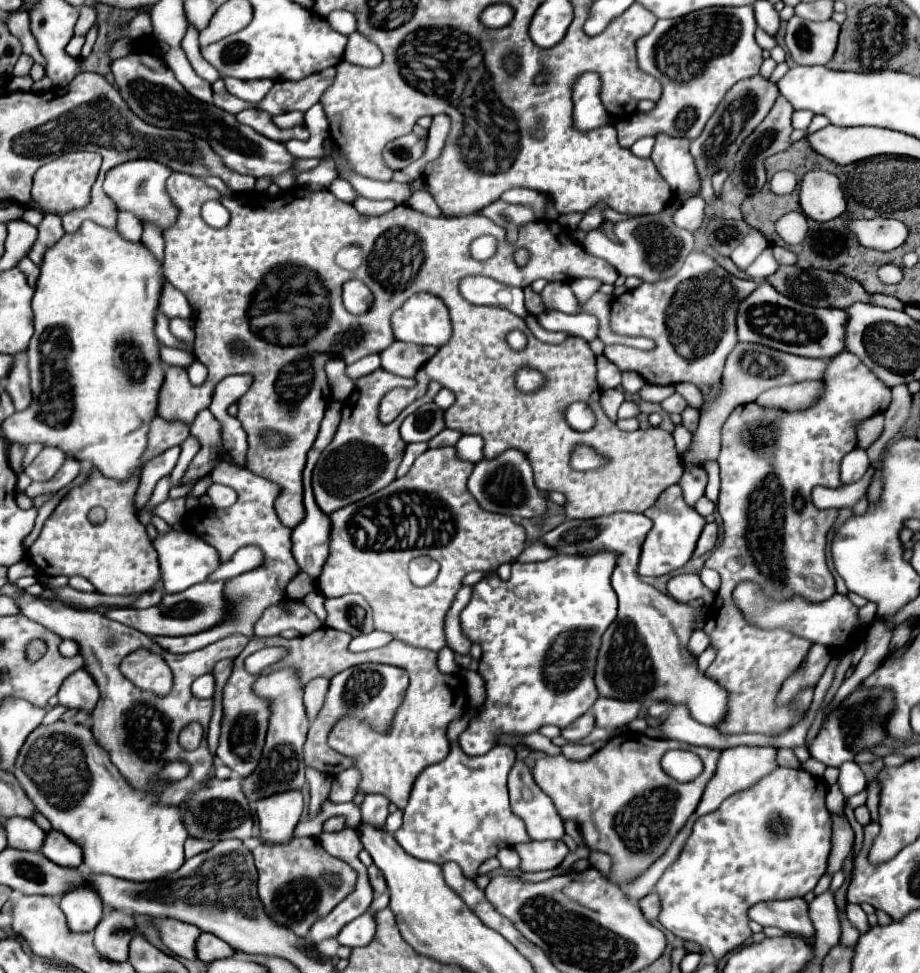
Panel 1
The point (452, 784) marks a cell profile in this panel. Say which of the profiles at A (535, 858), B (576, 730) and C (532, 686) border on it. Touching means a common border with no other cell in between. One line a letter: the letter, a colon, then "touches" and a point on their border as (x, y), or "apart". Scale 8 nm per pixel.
A: touches (521, 842)
B: apart
C: touches (463, 750)

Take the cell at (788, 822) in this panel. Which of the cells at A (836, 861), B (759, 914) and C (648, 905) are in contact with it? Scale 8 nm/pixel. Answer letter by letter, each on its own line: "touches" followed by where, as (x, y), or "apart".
A: touches (831, 843)
B: touches (770, 900)
C: touches (660, 904)

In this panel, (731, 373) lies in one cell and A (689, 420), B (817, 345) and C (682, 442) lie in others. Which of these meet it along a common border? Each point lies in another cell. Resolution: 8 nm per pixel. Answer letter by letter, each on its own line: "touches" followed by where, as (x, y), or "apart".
A: touches (698, 423)
B: touches (782, 351)
C: touches (689, 446)

